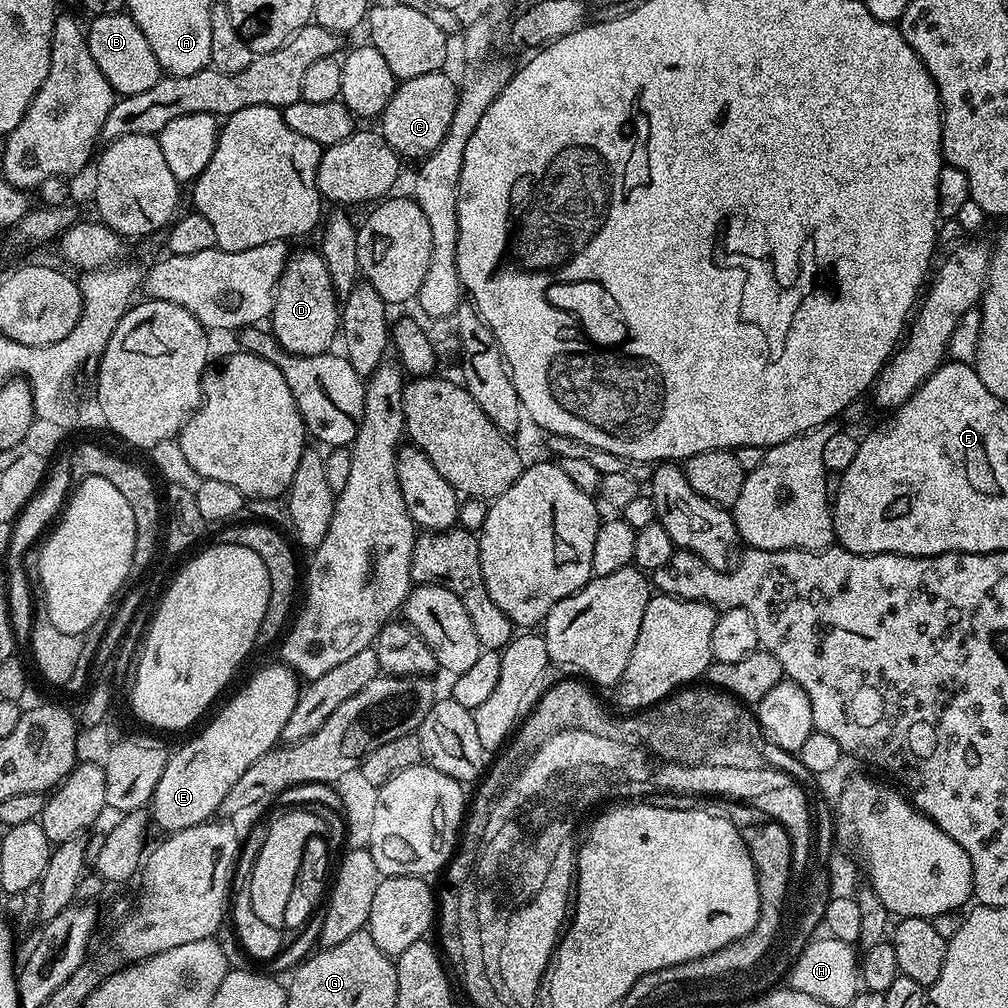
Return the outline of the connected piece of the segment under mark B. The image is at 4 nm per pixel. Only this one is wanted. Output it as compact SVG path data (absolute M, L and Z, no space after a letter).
M118 11L105 16L92 16L90 22L92 25L88 24L86 28L90 55L117 97L142 94L142 90L150 90L150 86L162 79L158 58L154 58L154 50L150 50L146 34L138 30L131 16Z

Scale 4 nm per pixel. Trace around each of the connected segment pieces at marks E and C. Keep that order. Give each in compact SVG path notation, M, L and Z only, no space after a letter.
M282 662L260 669L209 722L208 726L186 744L169 755L166 769L150 801L150 818L153 825L171 834L180 829L209 821L220 809L226 794L242 774L262 756L271 752L281 741L286 722L290 720L300 698L302 684L299 676Z
M442 71L422 74L422 78L410 78L397 87L390 98L386 110L378 117L379 131L384 141L401 157L409 156L413 162L419 162L428 156L446 138L446 130L450 130L450 122L454 118L454 110L458 99L458 84L446 78Z

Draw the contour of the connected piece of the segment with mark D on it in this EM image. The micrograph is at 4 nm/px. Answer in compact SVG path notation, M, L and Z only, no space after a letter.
M319 251L289 255L276 288L276 304L270 317L270 331L277 344L293 356L313 356L329 351L333 347L332 339L335 341L338 336L340 310L330 270L326 270L326 262Z

